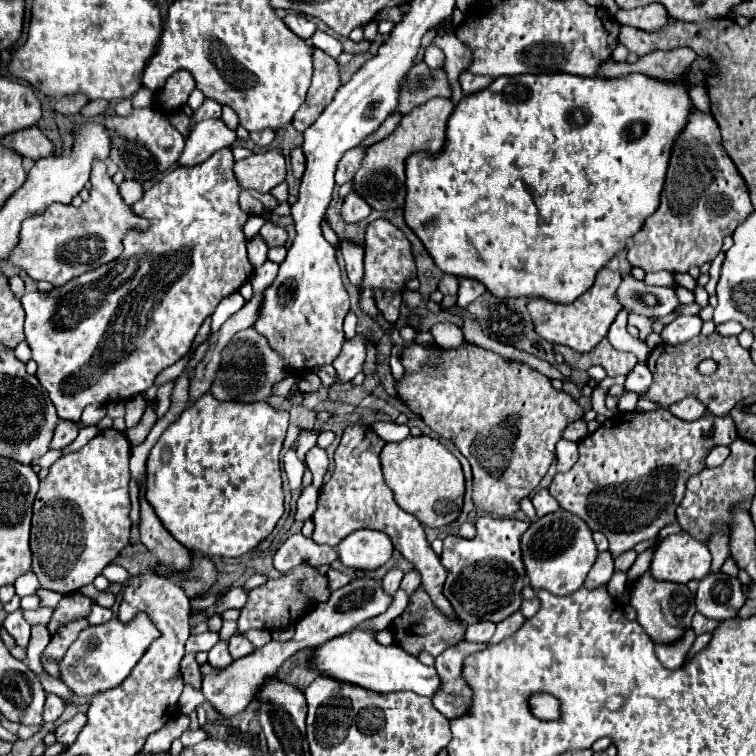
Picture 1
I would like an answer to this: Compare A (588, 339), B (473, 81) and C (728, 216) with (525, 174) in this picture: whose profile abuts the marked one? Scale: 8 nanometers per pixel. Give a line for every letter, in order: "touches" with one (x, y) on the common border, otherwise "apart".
A: touches (575, 299)
B: touches (480, 90)
C: touches (665, 175)

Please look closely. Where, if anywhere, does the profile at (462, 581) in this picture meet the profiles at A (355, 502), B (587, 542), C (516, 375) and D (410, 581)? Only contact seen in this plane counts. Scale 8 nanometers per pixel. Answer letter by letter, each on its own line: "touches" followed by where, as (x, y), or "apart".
A: touches (444, 594)
B: touches (521, 555)
C: touches (495, 516)
D: apart

